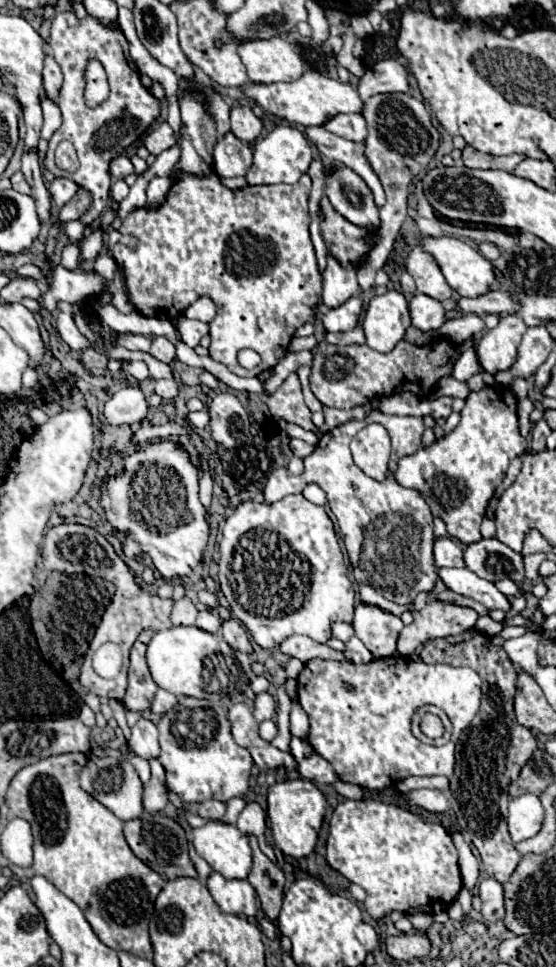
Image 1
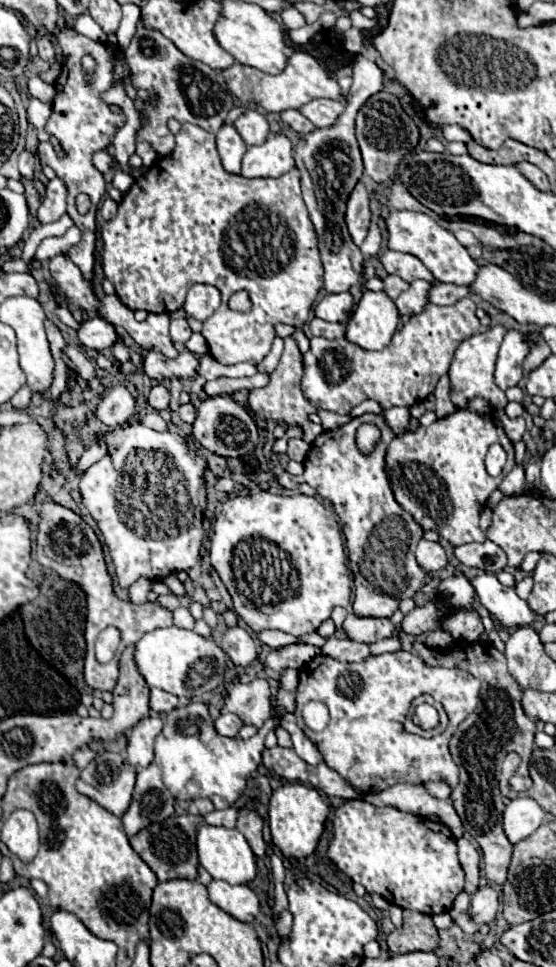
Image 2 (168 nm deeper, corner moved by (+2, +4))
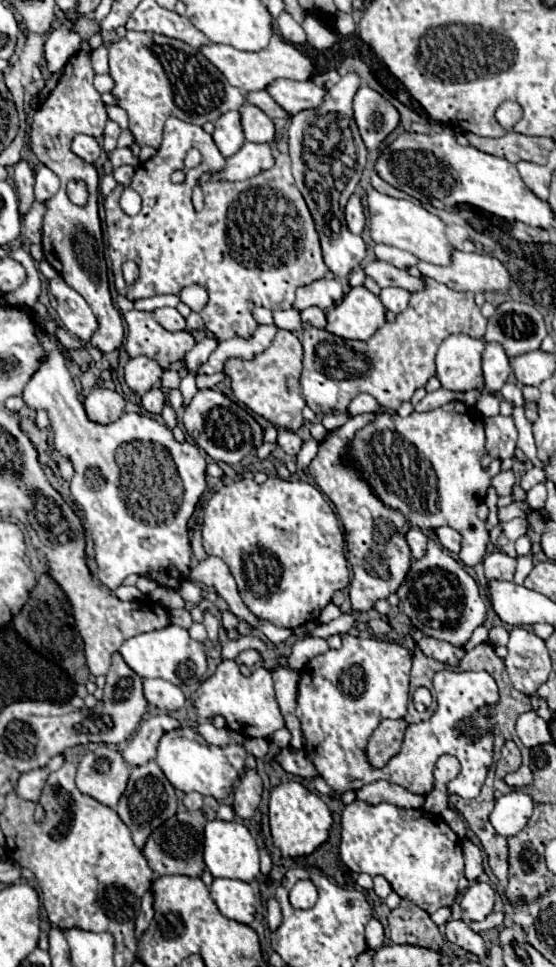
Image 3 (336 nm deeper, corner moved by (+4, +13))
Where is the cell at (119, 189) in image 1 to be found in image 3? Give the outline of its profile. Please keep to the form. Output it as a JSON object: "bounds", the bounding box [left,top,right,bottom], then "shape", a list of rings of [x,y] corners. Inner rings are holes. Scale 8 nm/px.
{"bounds":[114,165,134,187],"shape":[[[122,165],[122,167],[118,167],[118,169],[114,169],[114,179],[118,181],[118,183],[122,183],[122,185],[126,185],[128,187],[128,183],[130,183],[130,177],[134,175],[134,167],[130,167],[130,165]]]}

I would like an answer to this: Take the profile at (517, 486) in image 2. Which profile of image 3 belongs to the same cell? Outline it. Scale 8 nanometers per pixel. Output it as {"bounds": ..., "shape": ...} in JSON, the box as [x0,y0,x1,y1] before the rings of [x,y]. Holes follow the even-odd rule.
{"bounds":[492,471,516,495],"shape":[[[500,471],[494,479],[492,479],[492,487],[496,489],[498,495],[510,495],[512,493],[512,487],[516,483],[516,475],[514,471]]]}

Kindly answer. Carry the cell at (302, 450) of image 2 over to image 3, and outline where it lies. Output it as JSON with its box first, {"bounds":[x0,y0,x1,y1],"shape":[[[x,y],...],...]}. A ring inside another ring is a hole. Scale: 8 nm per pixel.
{"bounds":[278,429,302,455],"shape":[[[278,429],[278,445],[288,453],[288,455],[296,455],[302,447],[302,439],[290,431],[290,429]]]}

